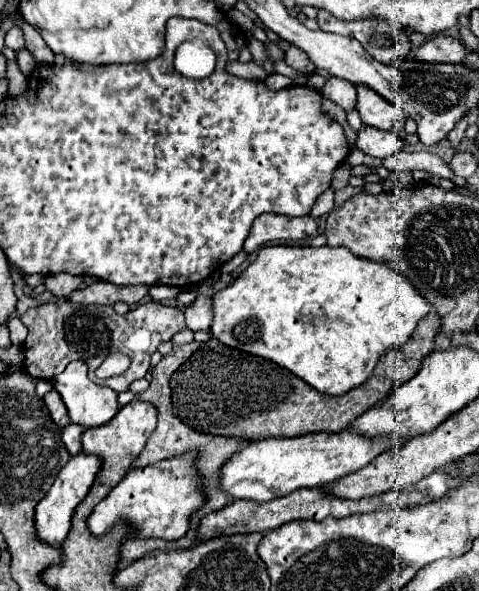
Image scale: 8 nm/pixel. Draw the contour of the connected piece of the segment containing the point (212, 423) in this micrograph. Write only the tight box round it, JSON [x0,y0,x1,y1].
[173,313,439,441]

